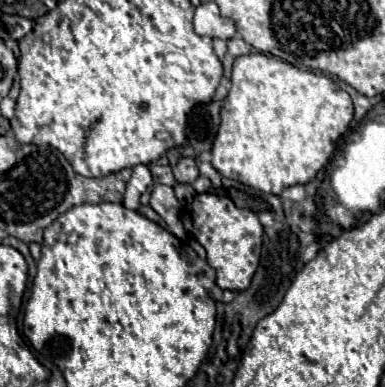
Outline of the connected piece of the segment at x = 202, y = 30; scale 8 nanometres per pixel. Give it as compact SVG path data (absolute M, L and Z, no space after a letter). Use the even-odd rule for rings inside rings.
M203 2L195 8L193 26L195 26L195 32L199 36L209 36L209 38L229 40L235 34L233 20L223 18L219 14L219 8L217 8L215 2Z

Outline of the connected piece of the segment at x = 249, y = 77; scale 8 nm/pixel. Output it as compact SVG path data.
M247 54L233 62L231 90L223 100L221 126L213 140L213 168L225 178L237 180L245 186L267 194L281 194L293 184L307 184L327 164L335 150L335 142L345 134L353 118L353 102L347 92L337 88L333 80L323 74L299 70L289 62L267 54Z

